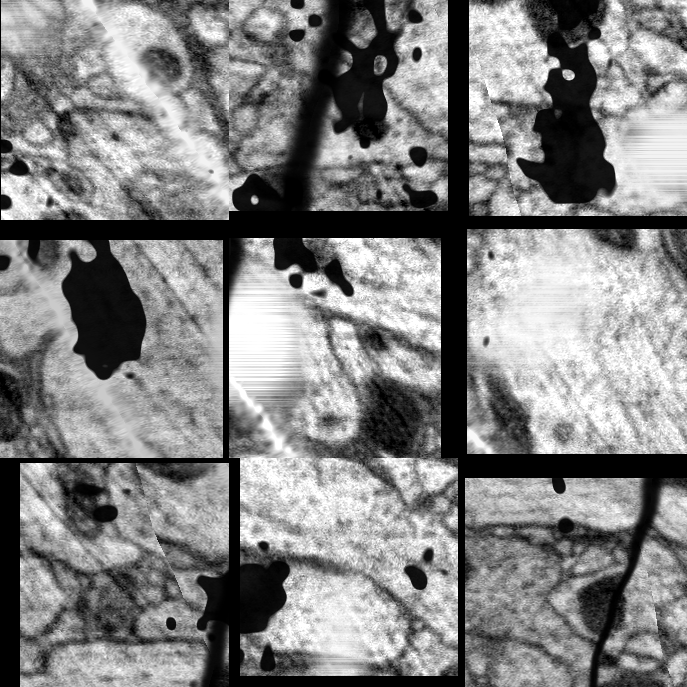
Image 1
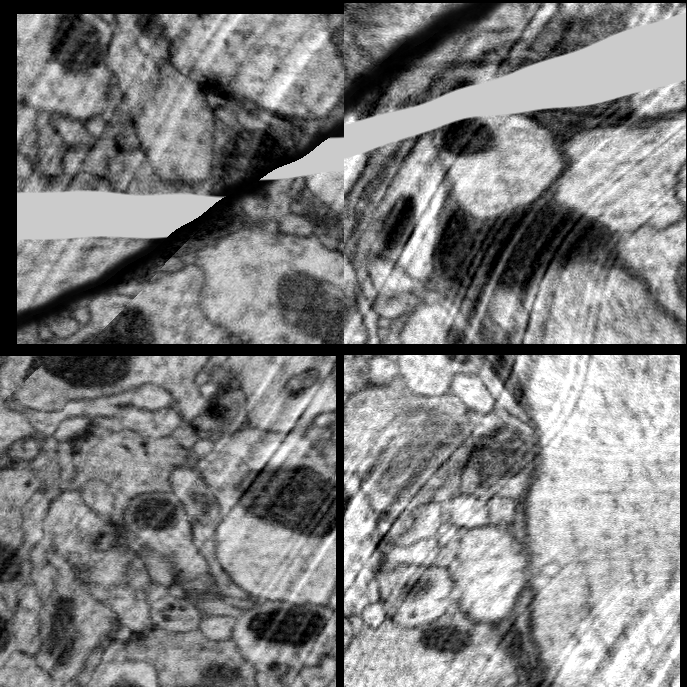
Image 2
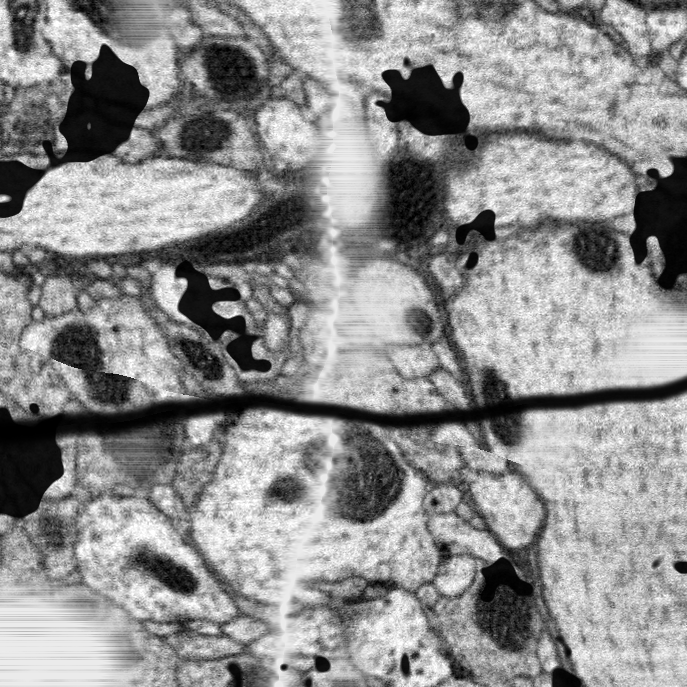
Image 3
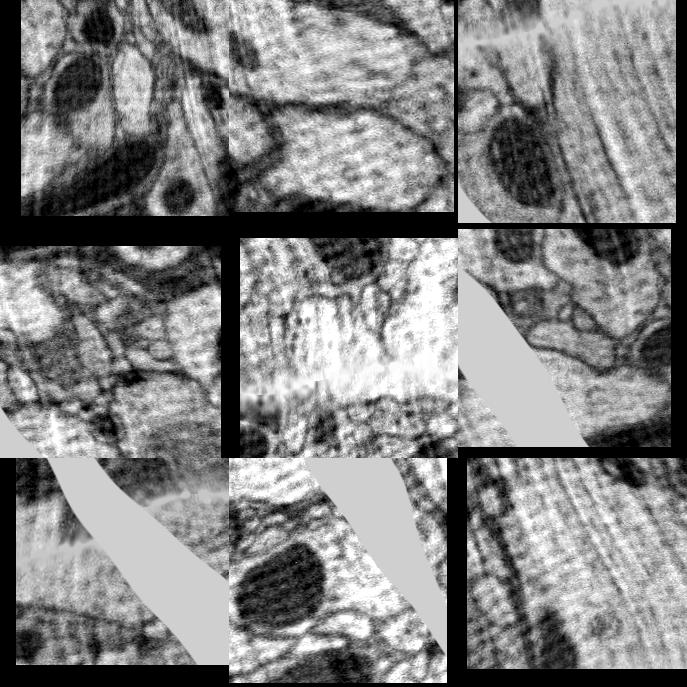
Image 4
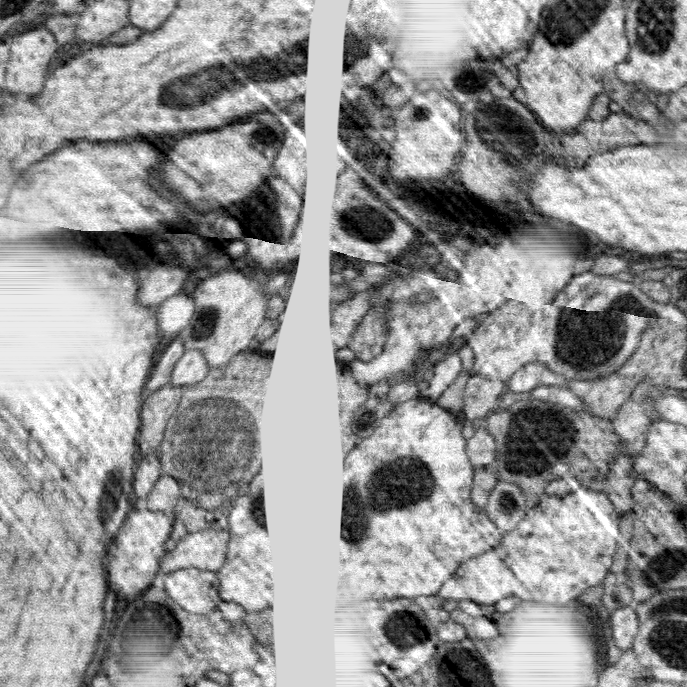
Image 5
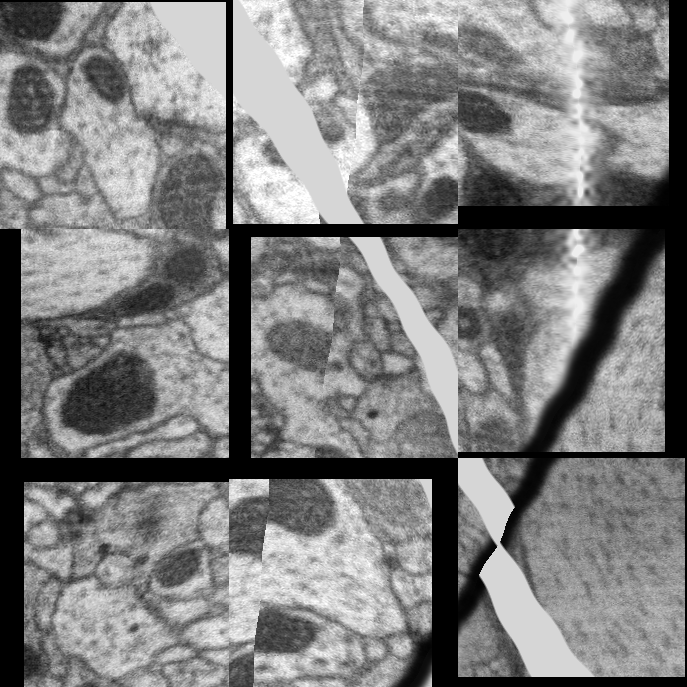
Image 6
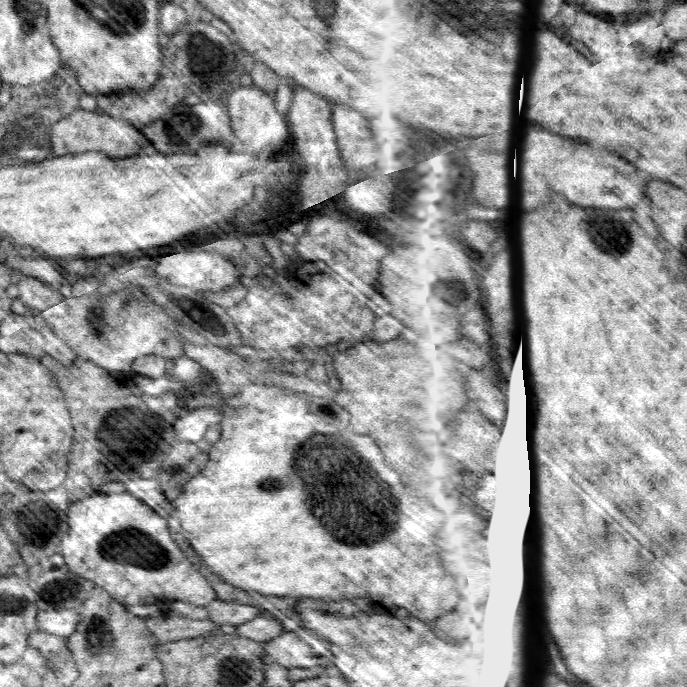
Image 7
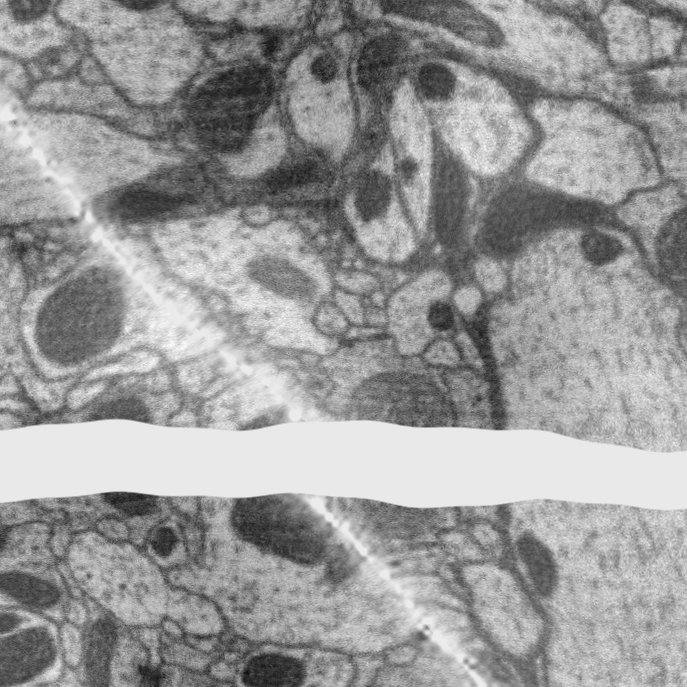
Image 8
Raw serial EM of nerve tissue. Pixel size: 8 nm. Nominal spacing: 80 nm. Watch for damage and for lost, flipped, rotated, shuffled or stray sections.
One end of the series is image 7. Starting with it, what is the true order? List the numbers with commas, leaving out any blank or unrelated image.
7, 3, 1, 4, 5, 8, 6, 2

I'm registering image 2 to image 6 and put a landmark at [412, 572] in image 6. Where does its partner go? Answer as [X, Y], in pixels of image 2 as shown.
[401, 544]

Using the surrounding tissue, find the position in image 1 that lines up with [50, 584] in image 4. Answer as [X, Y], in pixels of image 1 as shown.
[522, 81]

